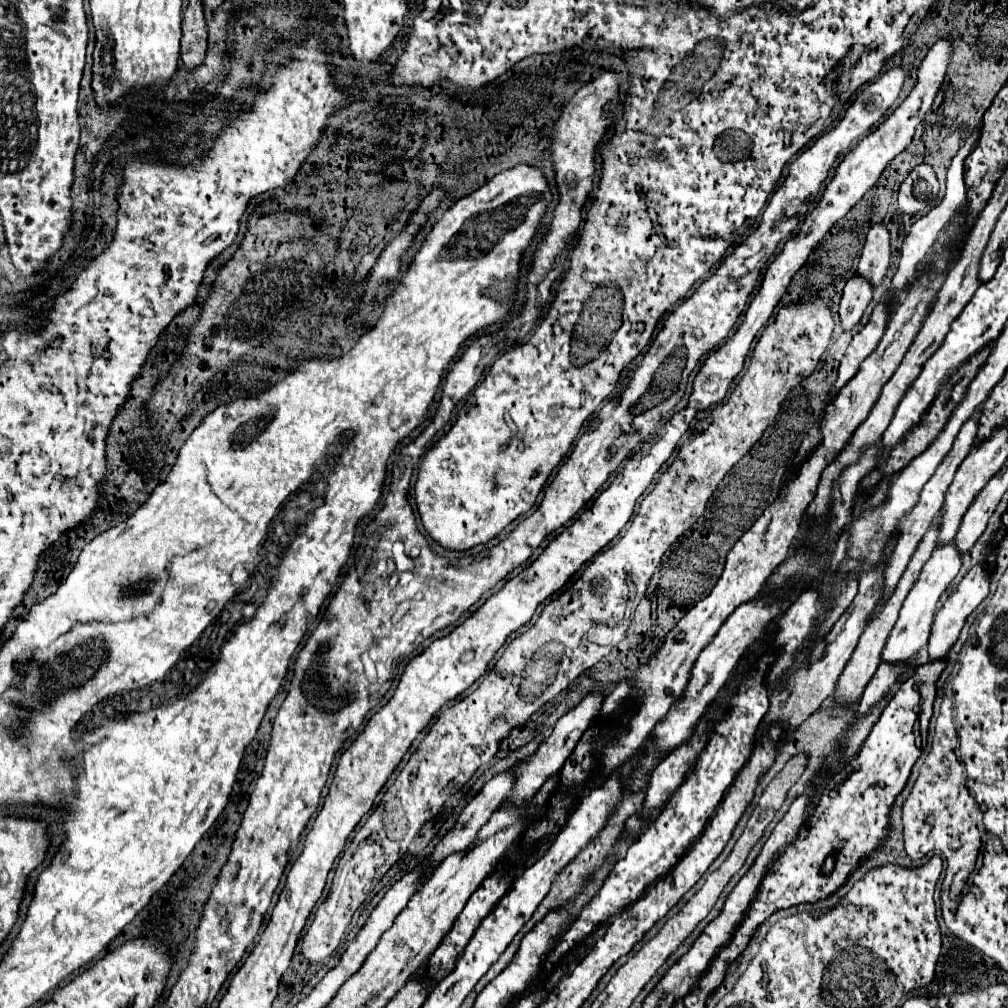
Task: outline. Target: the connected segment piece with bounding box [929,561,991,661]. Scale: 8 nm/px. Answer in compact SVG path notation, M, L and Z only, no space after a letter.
M979 561L959 583L959 587L953 591L953 595L943 603L943 607L937 611L933 627L931 627L931 637L929 637L929 661L937 661L937 659L945 659L949 649L955 645L965 619L969 617L971 611L977 609L977 605L987 597L989 593L989 581L991 581L991 569L987 565L987 561Z

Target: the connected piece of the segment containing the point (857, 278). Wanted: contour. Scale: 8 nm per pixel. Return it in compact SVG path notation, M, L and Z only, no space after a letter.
M855 273L843 289L843 297L841 297L841 309L839 309L839 317L841 317L841 325L845 331L853 329L859 319L863 317L863 311L867 309L869 301L873 295L873 285L859 273Z

